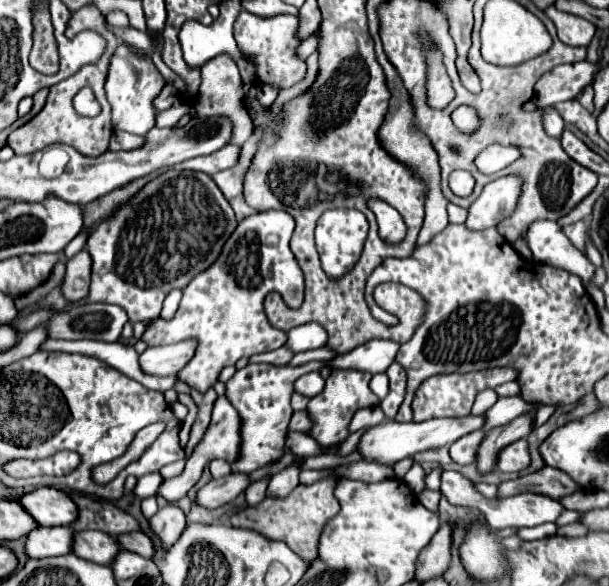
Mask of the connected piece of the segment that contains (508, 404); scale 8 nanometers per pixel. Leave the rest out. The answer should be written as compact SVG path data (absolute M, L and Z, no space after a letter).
M514 396L514 398L498 398L498 402L482 414L482 416L486 416L486 428L482 428L482 430L490 432L492 428L504 426L510 420L514 420L516 416L520 416L524 412L530 412L530 410L536 410L536 406L526 404L526 400L522 400L518 396Z

